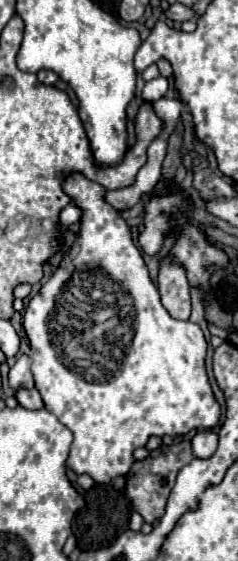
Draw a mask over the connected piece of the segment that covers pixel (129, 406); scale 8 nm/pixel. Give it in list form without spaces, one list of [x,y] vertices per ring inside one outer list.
[[[71,174],[63,190],[83,208],[79,238],[55,274],[41,286],[25,308],[23,328],[31,344],[31,372],[47,410],[65,412],[65,422],[73,432],[67,468],[87,474],[99,484],[125,476],[133,466],[133,452],[145,446],[149,436],[183,436],[191,430],[213,428],[221,408],[211,392],[205,372],[207,342],[201,328],[193,322],[173,320],[161,306],[159,292],[149,278],[139,248],[131,240],[131,230],[105,200],[105,188],[97,182]]]

